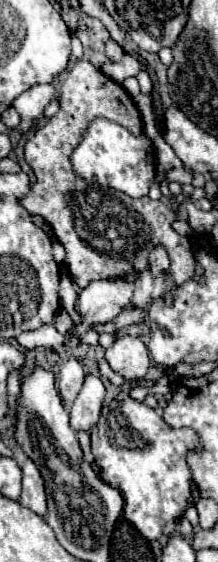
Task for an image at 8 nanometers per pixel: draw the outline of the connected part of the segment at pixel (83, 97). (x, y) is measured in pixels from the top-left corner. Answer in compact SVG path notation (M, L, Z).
M82 59L68 71L68 75L66 75L66 79L64 79L64 83L60 87L58 101L60 101L62 109L52 119L42 123L30 135L30 139L24 145L24 157L26 157L28 165L32 167L32 171L36 175L36 183L32 185L30 193L20 199L20 205L30 215L40 215L52 227L54 235L58 237L58 241L66 249L66 267L68 267L70 279L80 289L84 289L94 279L116 279L116 277L126 277L128 273L134 273L134 271L136 273L144 271L144 269L148 269L148 263L150 263L148 255L156 247L164 247L168 251L168 257L170 257L170 271L168 273L170 273L170 279L176 285L182 285L184 281L194 277L194 273L198 273L198 265L194 265L194 259L190 257L188 237L180 237L170 227L172 225L172 215L176 215L170 203L152 201L150 197L132 199L132 197L124 195L122 191L116 191L116 189L110 189L110 187L102 187L98 183L90 183L88 179L82 179L80 175L76 175L74 169L72 169L70 155L82 143L88 125L96 117L106 117L108 121L114 121L114 123L126 127L132 135L142 133L142 119L140 119L138 107L132 101L132 97L126 93L126 89L122 85L118 85L116 81L112 81L110 77L106 77L90 61Z

